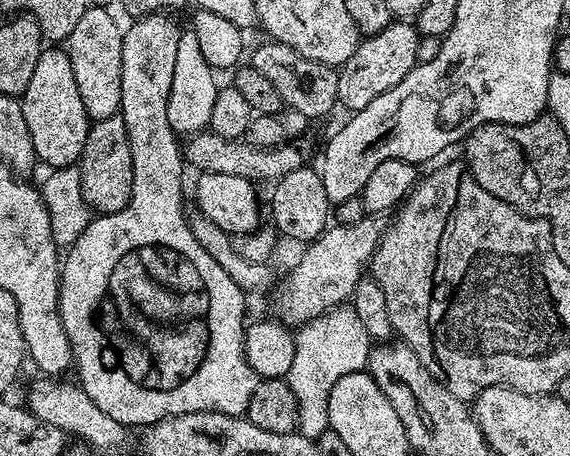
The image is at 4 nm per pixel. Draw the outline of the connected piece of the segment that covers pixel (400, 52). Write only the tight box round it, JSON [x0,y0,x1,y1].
[338,21,421,113]

